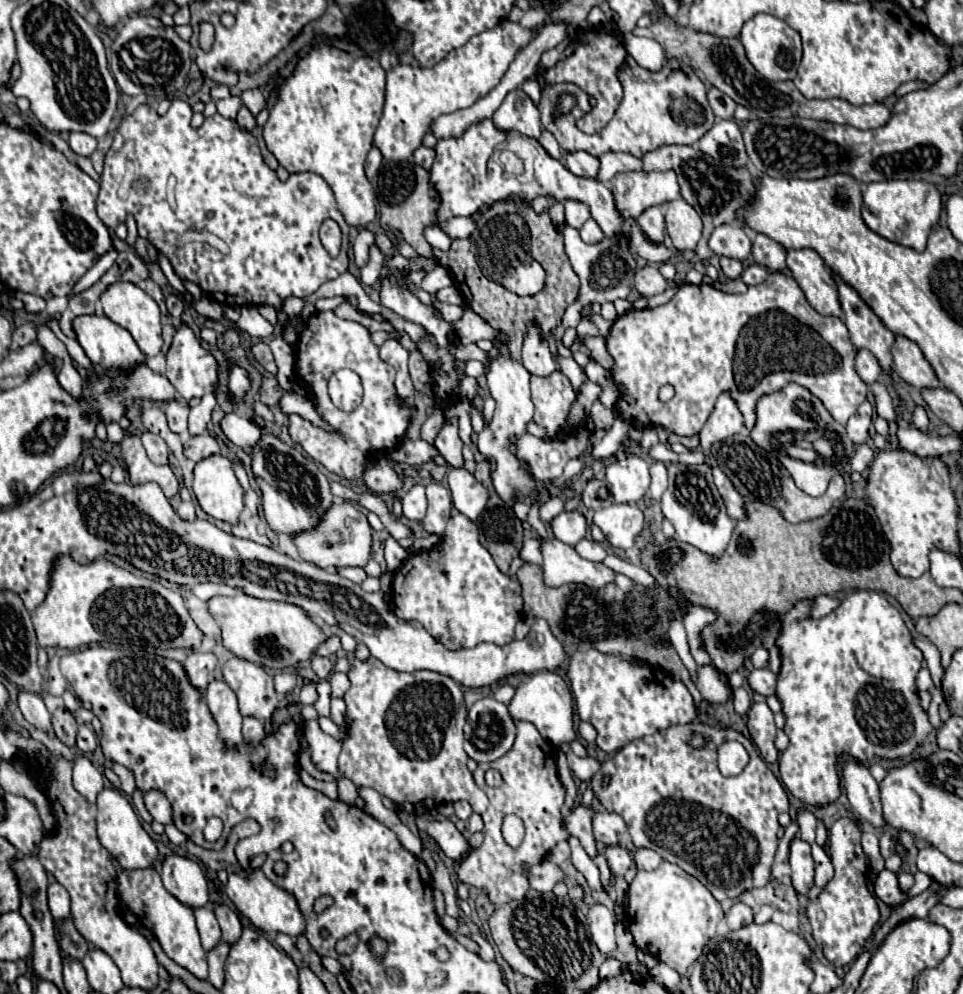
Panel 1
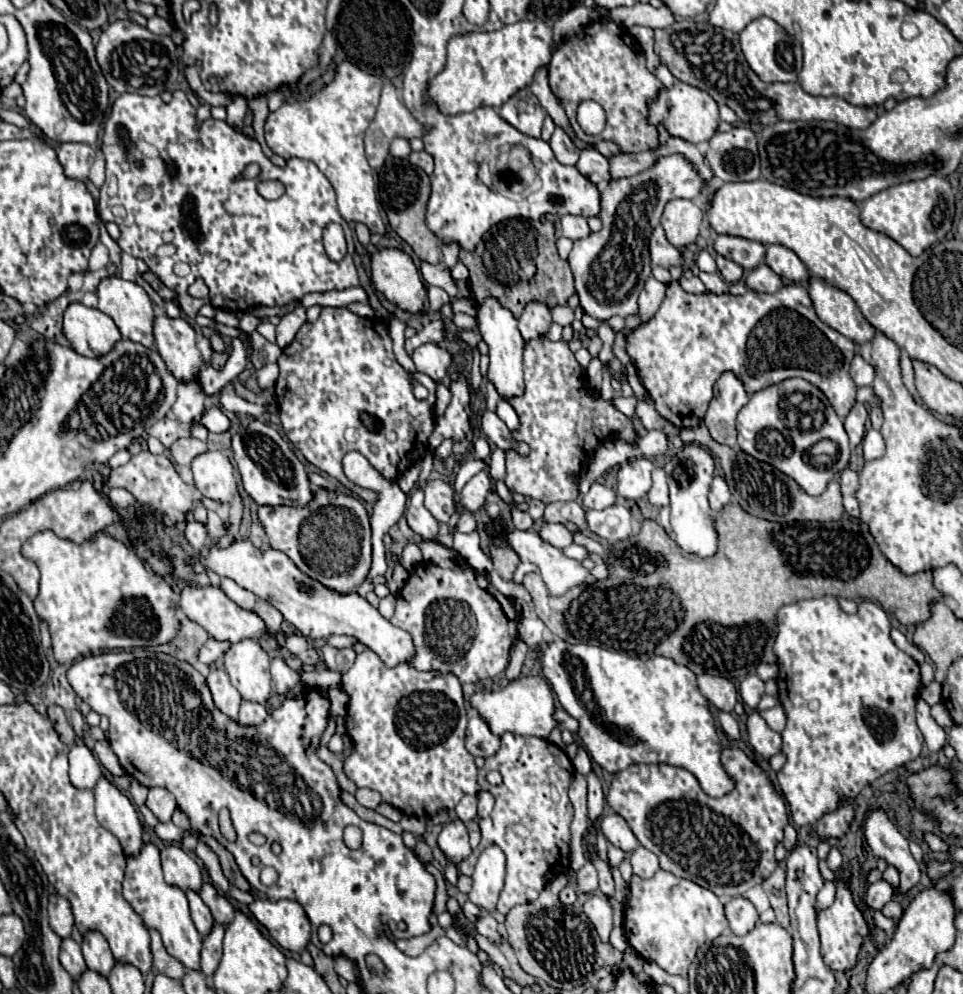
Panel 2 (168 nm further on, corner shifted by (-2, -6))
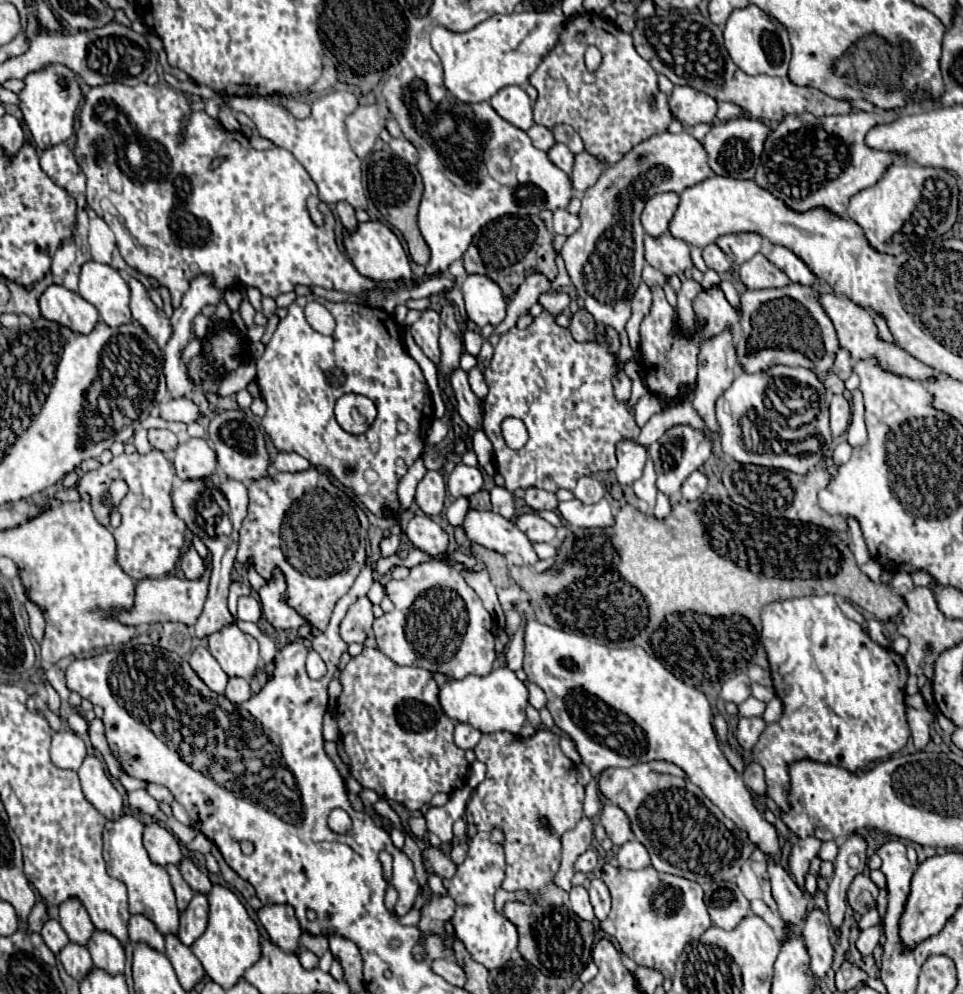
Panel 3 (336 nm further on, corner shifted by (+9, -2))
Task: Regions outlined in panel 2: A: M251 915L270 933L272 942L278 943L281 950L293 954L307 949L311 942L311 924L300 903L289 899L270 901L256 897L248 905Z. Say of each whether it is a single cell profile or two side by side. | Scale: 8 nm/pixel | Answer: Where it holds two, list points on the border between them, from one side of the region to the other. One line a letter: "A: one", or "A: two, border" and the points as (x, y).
A: one

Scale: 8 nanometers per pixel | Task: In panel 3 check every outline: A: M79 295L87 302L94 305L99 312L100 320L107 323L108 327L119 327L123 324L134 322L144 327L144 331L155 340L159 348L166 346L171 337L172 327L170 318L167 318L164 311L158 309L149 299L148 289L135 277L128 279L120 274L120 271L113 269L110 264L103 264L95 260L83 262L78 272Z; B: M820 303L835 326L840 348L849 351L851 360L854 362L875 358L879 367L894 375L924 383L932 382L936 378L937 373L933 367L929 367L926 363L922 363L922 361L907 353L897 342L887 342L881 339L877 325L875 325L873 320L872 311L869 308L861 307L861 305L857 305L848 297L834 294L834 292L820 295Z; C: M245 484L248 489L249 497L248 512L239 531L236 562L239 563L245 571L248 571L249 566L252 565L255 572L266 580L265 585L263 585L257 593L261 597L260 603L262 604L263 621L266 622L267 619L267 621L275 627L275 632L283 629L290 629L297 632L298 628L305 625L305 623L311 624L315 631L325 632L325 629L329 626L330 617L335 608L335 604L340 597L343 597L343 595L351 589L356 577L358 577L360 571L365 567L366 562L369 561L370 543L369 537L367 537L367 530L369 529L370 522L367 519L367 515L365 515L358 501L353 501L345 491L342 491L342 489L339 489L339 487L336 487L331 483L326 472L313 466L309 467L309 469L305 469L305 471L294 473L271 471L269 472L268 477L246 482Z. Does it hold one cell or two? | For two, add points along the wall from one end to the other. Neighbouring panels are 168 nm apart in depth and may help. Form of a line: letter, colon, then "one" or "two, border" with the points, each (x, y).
A: two, border (127, 279), (129, 289), (128, 309), (132, 321)
B: one
C: two, border (266, 580), (271, 577), (277, 568), (284, 579), (285, 600), (308, 622)

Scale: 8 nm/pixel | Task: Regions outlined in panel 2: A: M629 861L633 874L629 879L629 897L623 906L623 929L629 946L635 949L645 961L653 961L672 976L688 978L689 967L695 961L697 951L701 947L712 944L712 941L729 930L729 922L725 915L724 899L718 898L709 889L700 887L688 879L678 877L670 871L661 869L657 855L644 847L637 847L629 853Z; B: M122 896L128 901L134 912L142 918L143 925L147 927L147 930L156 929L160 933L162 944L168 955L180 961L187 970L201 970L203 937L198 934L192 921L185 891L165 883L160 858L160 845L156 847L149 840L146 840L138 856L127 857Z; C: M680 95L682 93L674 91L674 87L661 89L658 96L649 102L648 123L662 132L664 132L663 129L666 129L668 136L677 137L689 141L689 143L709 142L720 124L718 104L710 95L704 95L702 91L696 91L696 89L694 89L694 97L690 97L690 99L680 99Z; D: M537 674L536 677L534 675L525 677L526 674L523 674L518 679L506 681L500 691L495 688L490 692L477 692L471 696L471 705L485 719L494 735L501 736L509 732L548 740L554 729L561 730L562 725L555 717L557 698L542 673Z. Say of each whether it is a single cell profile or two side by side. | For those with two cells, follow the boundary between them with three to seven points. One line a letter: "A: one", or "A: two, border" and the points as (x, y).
A: two, border (660, 867), (648, 877), (632, 874)
B: one
C: one
D: one

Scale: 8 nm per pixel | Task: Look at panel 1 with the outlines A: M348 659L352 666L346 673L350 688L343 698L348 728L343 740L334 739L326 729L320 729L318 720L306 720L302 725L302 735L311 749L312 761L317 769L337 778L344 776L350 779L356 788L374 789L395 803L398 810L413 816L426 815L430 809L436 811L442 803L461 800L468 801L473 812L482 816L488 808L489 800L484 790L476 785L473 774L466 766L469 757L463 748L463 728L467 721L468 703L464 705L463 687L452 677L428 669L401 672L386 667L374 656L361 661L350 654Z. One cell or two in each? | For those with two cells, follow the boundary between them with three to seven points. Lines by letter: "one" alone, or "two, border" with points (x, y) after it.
A: two, border (342, 741), (337, 756), (336, 768), (343, 775)

